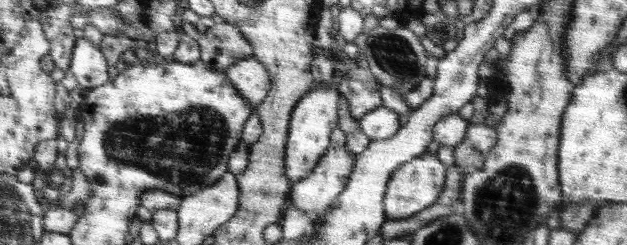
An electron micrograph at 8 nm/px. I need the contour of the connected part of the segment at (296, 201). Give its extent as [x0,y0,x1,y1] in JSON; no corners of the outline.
[288,145,357,214]

